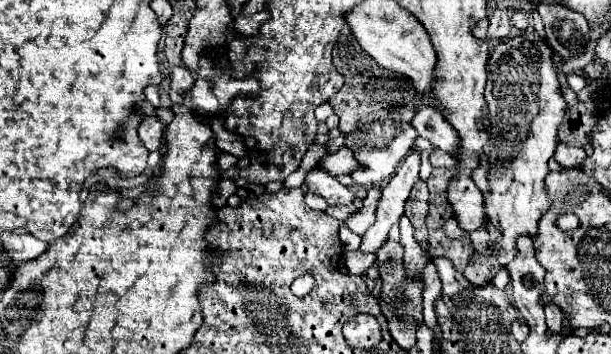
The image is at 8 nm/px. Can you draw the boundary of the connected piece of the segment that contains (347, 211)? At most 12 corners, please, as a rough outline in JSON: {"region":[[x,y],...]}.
{"region":[[355,202],[349,205],[329,206],[326,213],[343,222],[358,208]]}

